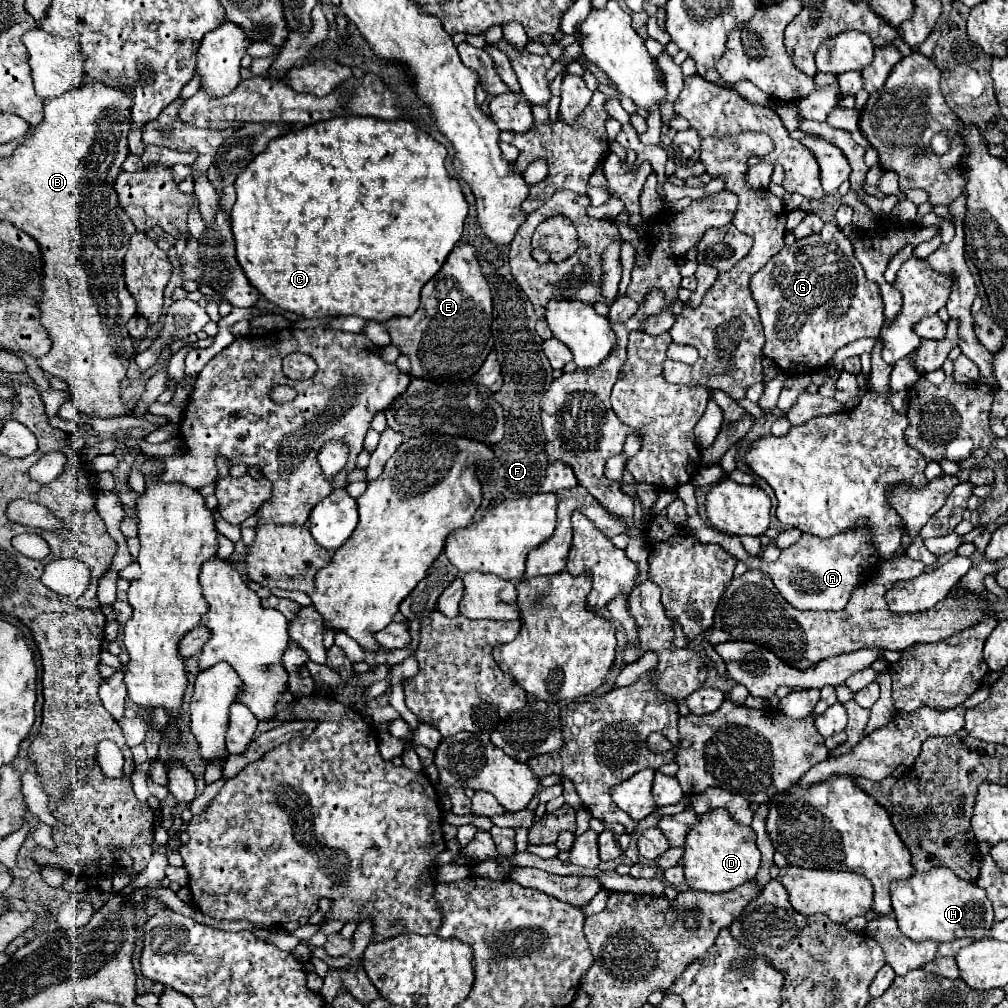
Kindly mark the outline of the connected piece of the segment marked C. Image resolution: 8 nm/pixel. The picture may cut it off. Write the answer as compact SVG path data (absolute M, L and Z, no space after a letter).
M336 117L332 121L320 121L320 125L308 125L308 129L296 129L284 137L272 139L266 151L256 155L234 183L236 203L230 213L232 233L238 247L238 263L242 265L252 287L256 287L266 299L270 299L280 309L302 317L322 319L358 315L368 321L386 323L392 317L412 315L420 305L420 289L434 277L434 273L442 267L452 247L462 237L462 227L468 213L468 203L458 181L450 177L444 167L446 155L448 151L444 149L444 145L434 141L412 121L404 119L384 121L376 117Z

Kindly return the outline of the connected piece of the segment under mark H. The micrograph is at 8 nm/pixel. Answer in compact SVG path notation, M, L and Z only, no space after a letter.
M934 867L926 873L914 871L908 879L890 883L892 909L898 921L898 929L912 941L934 939L938 943L972 937L976 941L986 939L992 927L992 903L984 889L974 883L962 881L948 867Z

